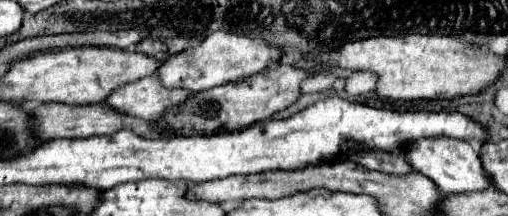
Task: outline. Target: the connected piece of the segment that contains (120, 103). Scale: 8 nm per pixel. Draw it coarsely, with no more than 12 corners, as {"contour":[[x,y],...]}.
{"contour":[[159,77],[121,85],[101,103],[155,121],[191,91],[165,89]]}

